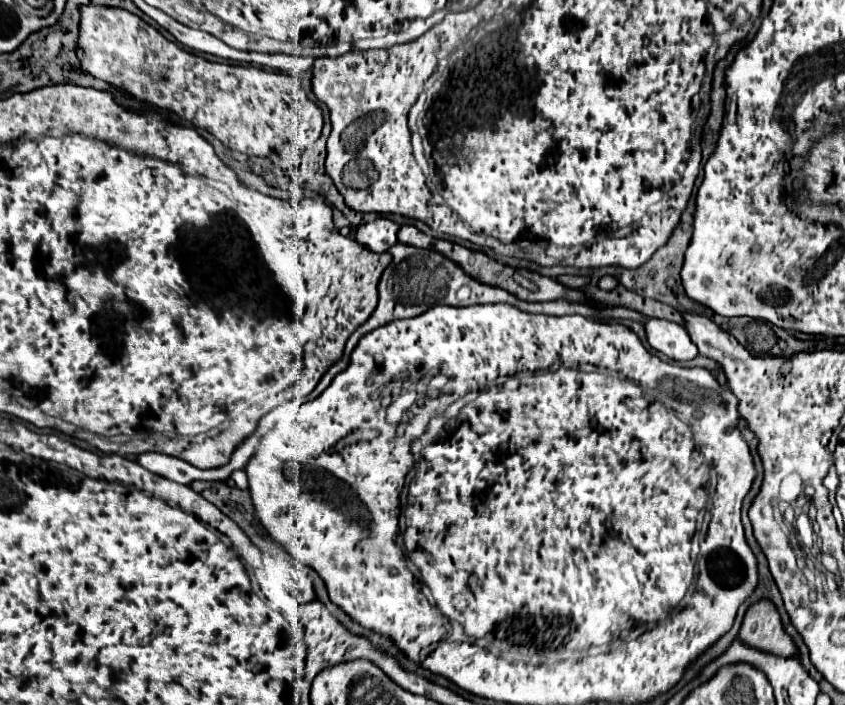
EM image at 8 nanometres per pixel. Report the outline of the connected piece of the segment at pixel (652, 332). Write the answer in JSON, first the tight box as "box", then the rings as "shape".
{"box":[645,319,697,361],"shape":[[[649,319],[645,323],[649,345],[669,359],[689,361],[697,357],[697,347],[691,343],[683,325],[665,321],[665,319]]]}

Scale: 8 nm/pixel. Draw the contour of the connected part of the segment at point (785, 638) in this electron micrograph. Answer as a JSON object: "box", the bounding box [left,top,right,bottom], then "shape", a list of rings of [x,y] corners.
{"box":[739,599,797,657],"shape":[[[767,599],[749,607],[741,625],[739,641],[747,647],[753,647],[771,655],[781,655],[781,657],[797,655],[797,647],[791,641],[791,637],[785,633],[775,605]]]}

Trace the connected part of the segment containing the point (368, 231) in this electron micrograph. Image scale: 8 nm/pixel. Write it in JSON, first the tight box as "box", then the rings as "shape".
{"box":[355,217,399,253],"shape":[[[379,217],[371,223],[361,225],[355,233],[355,239],[367,245],[371,251],[383,253],[383,251],[389,251],[397,243],[397,231],[399,231],[399,225],[395,221]]]}

